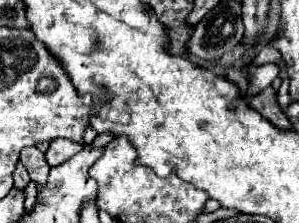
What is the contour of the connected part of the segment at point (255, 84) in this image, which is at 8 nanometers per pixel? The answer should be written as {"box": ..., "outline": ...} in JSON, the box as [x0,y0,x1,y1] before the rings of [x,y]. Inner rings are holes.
{"box":[248,63,280,95],"outline":[[[276,63],[260,65],[260,67],[248,65],[248,69],[250,69],[250,89],[248,89],[248,95],[256,95],[262,89],[266,89],[278,77],[278,71],[280,71],[280,67]]]}

